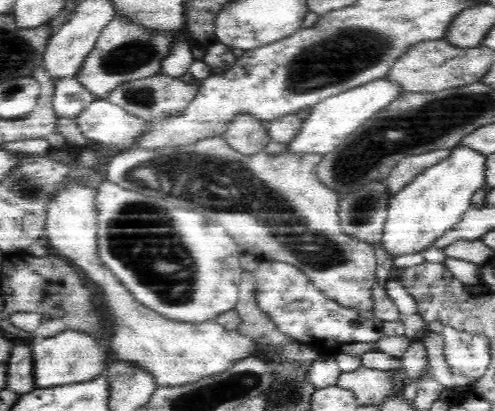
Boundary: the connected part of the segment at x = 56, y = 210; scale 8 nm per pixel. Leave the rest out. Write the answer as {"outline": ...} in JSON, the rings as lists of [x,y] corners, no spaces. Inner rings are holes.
{"outline":[[[78,183],[59,187],[59,193],[49,203],[44,237],[48,238],[50,250],[73,261],[73,265],[77,265],[85,277],[101,289],[107,309],[111,317],[115,317],[111,319],[115,335],[111,337],[109,346],[115,357],[121,361],[139,362],[144,369],[151,370],[158,388],[185,385],[201,377],[219,375],[236,361],[252,355],[256,347],[239,331],[225,329],[216,321],[173,321],[133,297],[128,287],[100,260],[97,191],[97,188],[82,187]]]}

